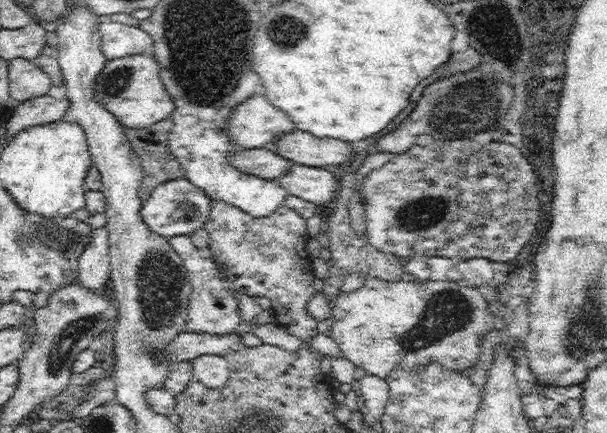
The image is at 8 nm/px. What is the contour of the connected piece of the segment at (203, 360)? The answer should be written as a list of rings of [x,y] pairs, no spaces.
[[[199,355],[191,360],[193,378],[207,387],[221,389],[230,376],[230,365],[226,357],[220,355]]]

